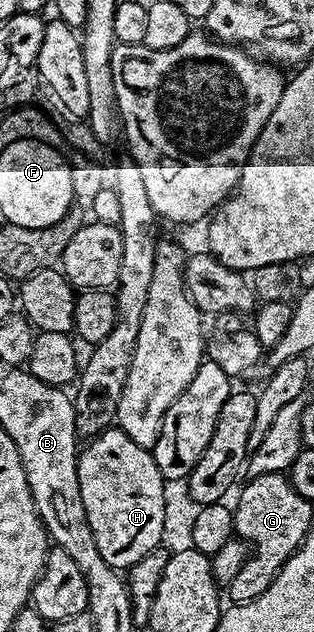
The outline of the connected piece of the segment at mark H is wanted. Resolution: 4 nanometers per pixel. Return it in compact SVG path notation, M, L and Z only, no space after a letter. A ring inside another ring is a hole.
M112 428L86 443L87 446L78 451L79 483L81 484L81 500L85 500L85 512L89 520L89 528L93 528L93 540L97 540L97 552L105 556L105 564L123 572L141 556L153 552L162 540L162 529L165 526L164 476L157 468L152 451L141 448L125 436L125 432Z

